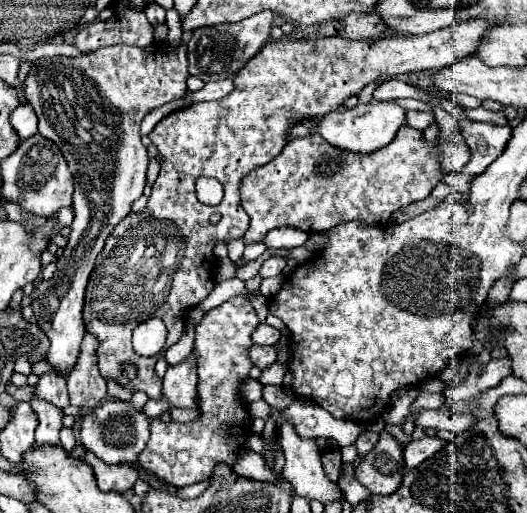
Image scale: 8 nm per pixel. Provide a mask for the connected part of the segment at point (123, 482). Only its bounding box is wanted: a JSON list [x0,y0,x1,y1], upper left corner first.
[84,452,138,494]

